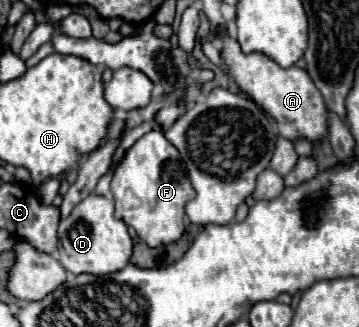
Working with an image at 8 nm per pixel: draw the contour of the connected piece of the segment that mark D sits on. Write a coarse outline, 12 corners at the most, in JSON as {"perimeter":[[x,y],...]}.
{"perimeter":[[88,195],[60,221],[56,259],[76,275],[130,263],[114,201]]}

